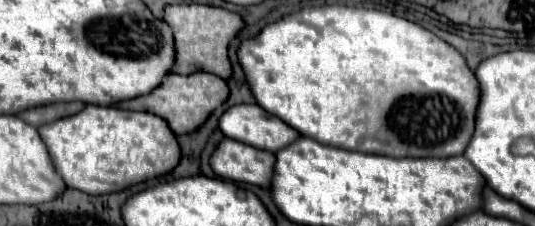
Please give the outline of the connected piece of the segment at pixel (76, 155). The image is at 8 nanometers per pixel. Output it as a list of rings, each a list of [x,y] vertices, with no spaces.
[[[85,105],[83,111],[45,123],[37,131],[65,185],[91,195],[119,191],[145,179],[165,175],[179,163],[179,145],[173,131],[153,113]]]

